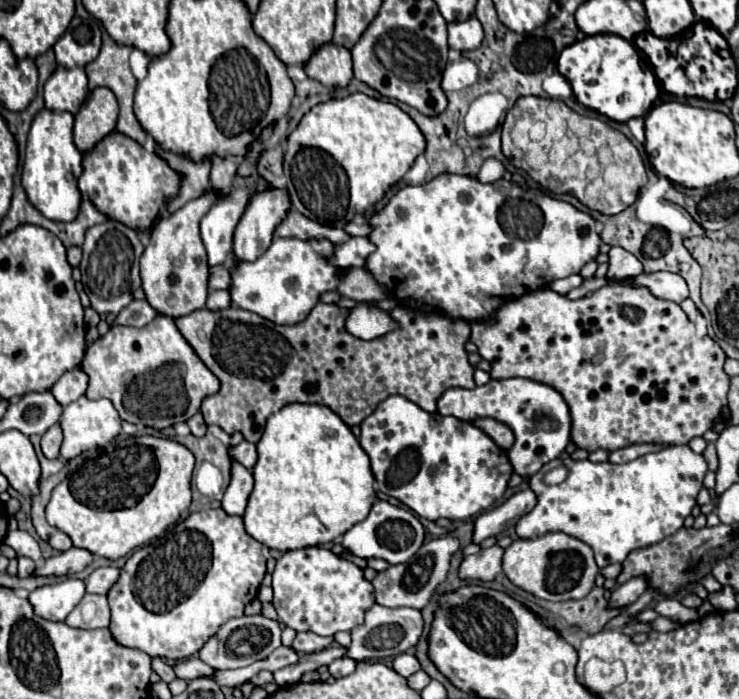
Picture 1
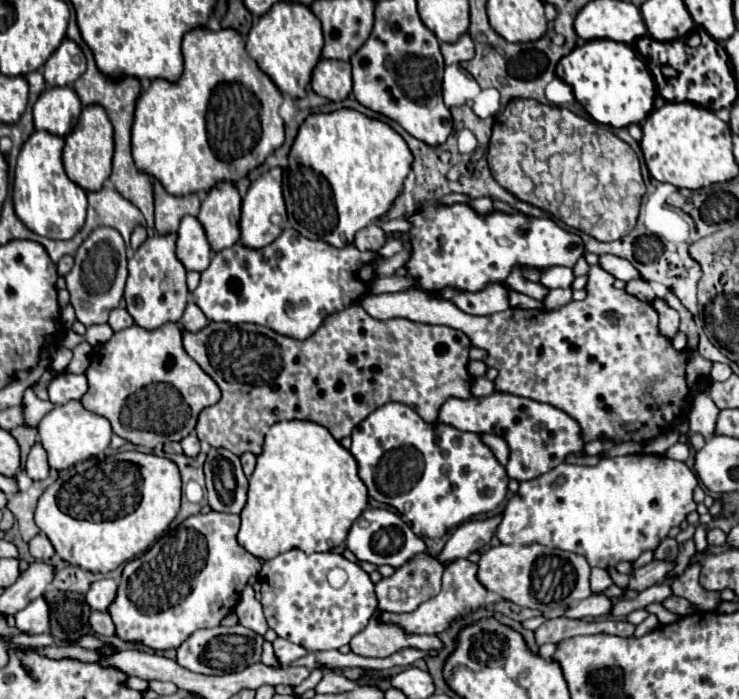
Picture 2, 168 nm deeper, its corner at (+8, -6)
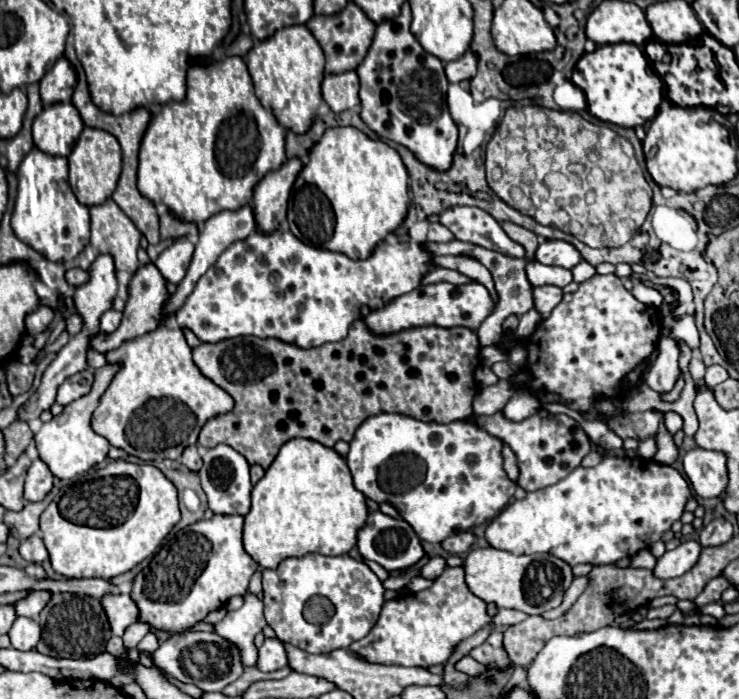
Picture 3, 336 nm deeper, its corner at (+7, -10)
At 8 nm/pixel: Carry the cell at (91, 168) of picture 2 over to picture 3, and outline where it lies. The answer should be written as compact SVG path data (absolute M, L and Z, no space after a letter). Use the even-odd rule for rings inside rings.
M86 126L82 130L72 154L68 156L68 164L70 164L70 186L76 194L76 198L80 200L80 204L84 204L84 206L102 204L106 198L112 196L118 176L120 176L120 168L122 168L120 144L110 132Z

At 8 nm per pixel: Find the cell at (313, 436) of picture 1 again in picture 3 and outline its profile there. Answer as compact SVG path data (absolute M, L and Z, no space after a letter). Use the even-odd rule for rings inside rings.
M292 438L280 446L266 474L252 488L244 550L262 568L276 568L284 558L310 552L342 556L356 544L356 534L366 516L366 496L354 488L346 460L316 440Z

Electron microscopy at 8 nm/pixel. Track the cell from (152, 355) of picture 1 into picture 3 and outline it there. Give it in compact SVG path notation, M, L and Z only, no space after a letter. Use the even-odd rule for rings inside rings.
M160 326L156 332L106 352L106 360L120 368L92 414L92 430L130 456L150 460L150 454L156 452L176 460L186 446L196 444L198 432L208 418L232 410L232 396L196 368L182 330Z

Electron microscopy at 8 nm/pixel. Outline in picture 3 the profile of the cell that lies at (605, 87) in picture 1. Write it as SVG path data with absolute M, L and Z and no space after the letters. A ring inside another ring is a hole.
M626 42L604 44L594 52L586 52L574 66L572 84L584 92L592 116L624 128L644 126L650 122L664 98L664 86L660 76L656 76L652 62L638 46Z

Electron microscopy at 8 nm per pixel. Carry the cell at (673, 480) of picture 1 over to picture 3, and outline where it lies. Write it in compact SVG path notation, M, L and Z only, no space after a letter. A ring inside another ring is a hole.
M640 456L604 458L594 468L578 466L560 482L536 492L528 492L522 500L514 500L488 524L486 540L498 550L506 550L512 554L546 552L552 556L560 556L562 560L568 560L568 564L572 566L582 562L590 562L592 566L614 564L616 560L634 556L640 550L646 550L654 542L662 540L662 536L672 528L672 524L680 520L680 516L684 514L690 496L690 484L672 466Z

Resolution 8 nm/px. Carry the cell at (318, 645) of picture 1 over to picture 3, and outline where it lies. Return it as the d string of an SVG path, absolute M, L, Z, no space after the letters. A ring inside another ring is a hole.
M278 638L266 640L260 648L260 656L258 656L258 668L262 672L272 672L278 668L288 666L288 654L284 648L284 642Z

